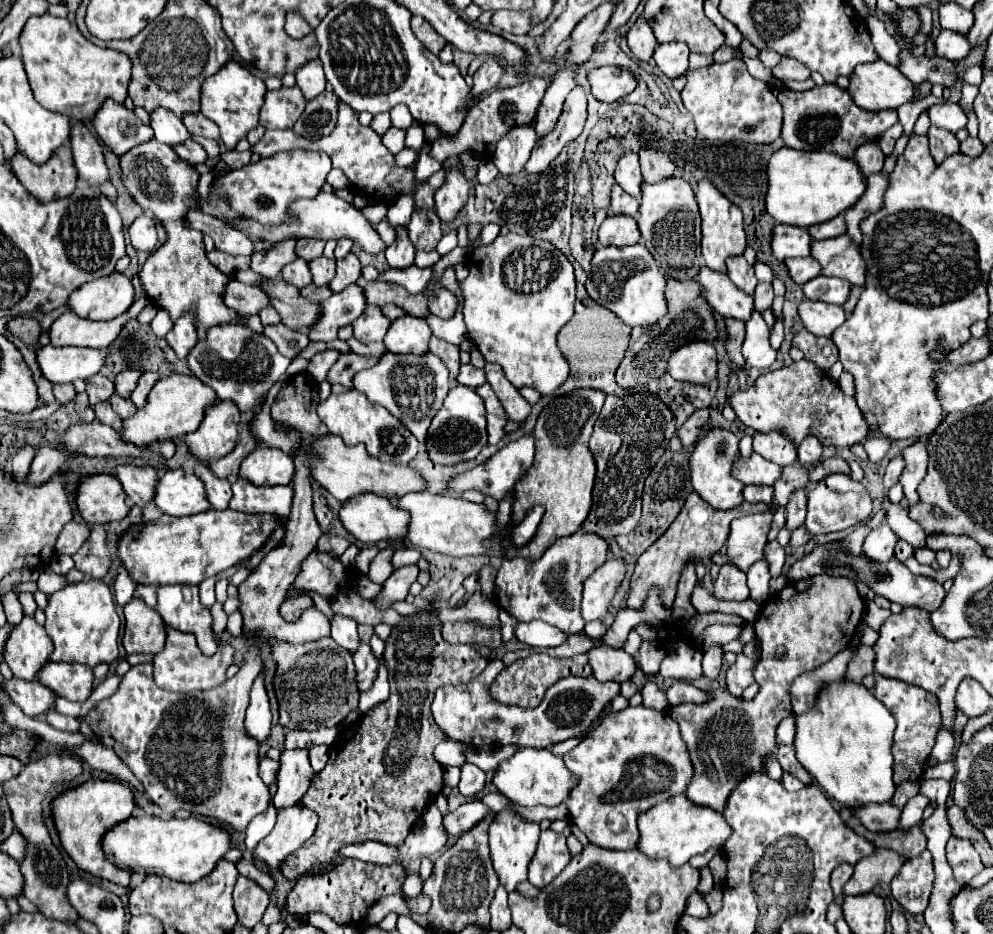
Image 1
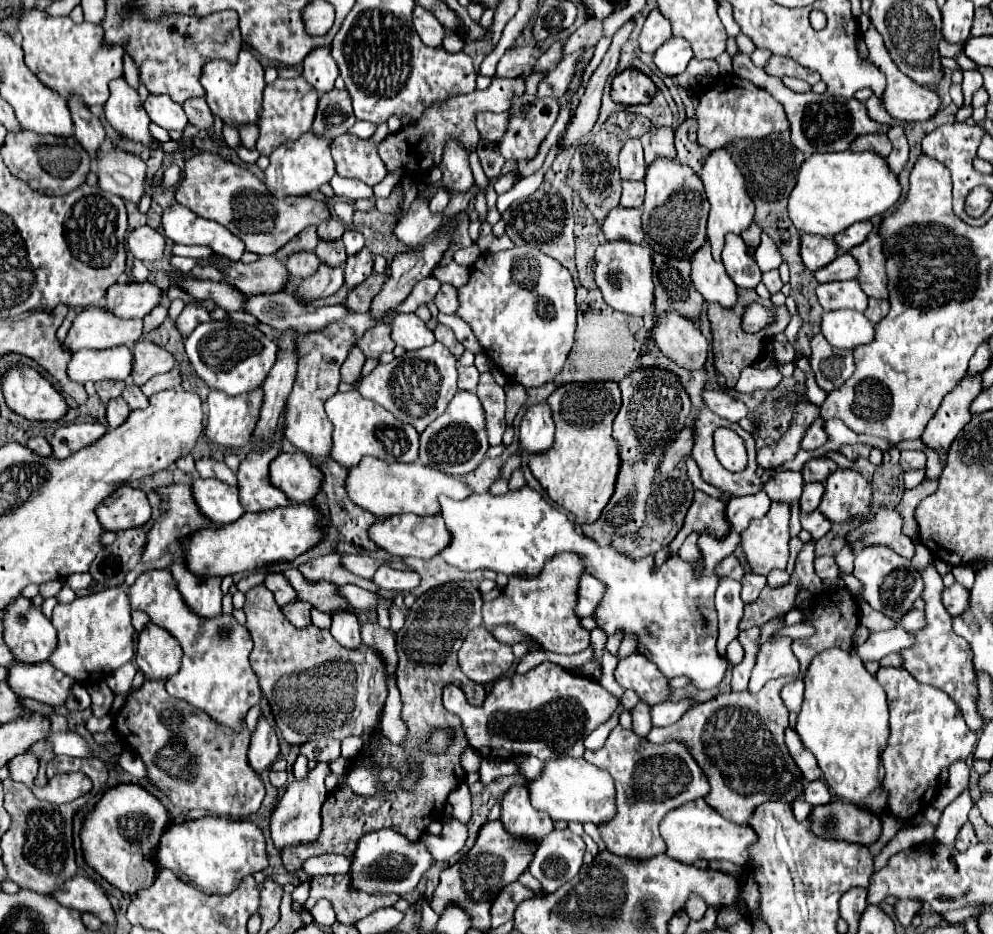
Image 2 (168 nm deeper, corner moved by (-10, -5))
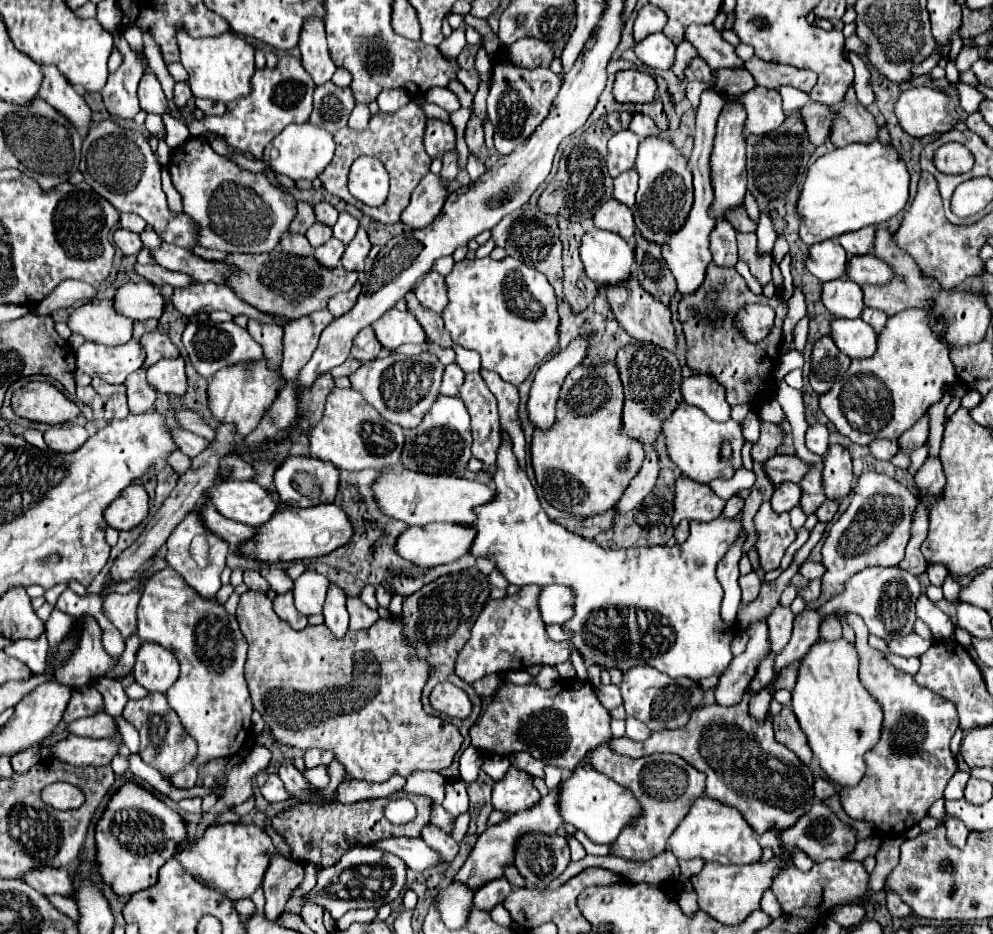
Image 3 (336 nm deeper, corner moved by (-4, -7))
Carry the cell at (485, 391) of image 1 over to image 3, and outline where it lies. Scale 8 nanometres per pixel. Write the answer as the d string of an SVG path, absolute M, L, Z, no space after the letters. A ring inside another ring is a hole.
M468 373L460 389L460 397L472 417L472 455L486 465L496 463L500 447L500 423L498 423L498 401L486 387L480 373Z

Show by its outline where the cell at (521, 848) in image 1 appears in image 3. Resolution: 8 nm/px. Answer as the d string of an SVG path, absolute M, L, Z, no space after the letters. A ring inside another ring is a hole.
M514 767L508 769L504 779L494 783L492 805L494 805L494 809L502 811L508 817L538 805L540 799L542 799L542 795L532 785L530 775L524 775L522 771L518 771Z

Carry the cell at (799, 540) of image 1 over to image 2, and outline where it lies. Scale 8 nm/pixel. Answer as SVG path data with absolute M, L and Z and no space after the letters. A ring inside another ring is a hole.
M816 509L814 513L810 513L810 515L802 517L802 527L804 527L806 531L810 531L812 539L816 539L816 541L818 541L820 537L824 537L824 535L830 531L832 523L830 523L830 521L826 521L826 517L822 517L820 509Z

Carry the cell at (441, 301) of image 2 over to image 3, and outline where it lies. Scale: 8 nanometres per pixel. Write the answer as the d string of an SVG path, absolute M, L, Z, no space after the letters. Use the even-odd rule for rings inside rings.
M434 271L428 273L428 275L424 275L424 279L418 283L416 297L418 297L418 301L426 309L432 309L436 313L442 313L446 309L446 305L448 305L444 277L438 275L438 273L434 273Z

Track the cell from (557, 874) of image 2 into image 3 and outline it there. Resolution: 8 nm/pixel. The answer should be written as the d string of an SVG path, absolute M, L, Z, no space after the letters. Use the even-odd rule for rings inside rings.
M526 835L516 849L516 869L528 887L544 889L570 863L568 841L560 835Z

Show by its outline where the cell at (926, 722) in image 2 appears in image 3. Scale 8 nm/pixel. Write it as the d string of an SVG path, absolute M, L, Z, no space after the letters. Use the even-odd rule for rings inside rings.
M847 613L845 620L856 636L860 681L882 703L884 725L882 739L866 755L868 769L864 779L856 787L840 789L842 807L852 819L874 823L878 831L884 831L880 835L902 835L944 795L948 779L956 773L956 761L950 751L950 739L958 729L956 707L952 701L920 687L912 675L892 667L880 651L870 649L866 641L869 632L859 615Z

